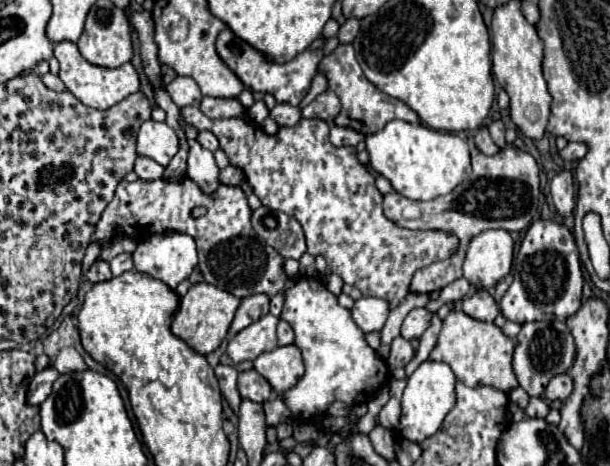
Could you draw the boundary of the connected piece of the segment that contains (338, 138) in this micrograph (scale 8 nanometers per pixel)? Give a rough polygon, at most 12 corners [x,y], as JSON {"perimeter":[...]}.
{"perimeter":[[333,126],[331,144],[357,146],[363,134]]}

